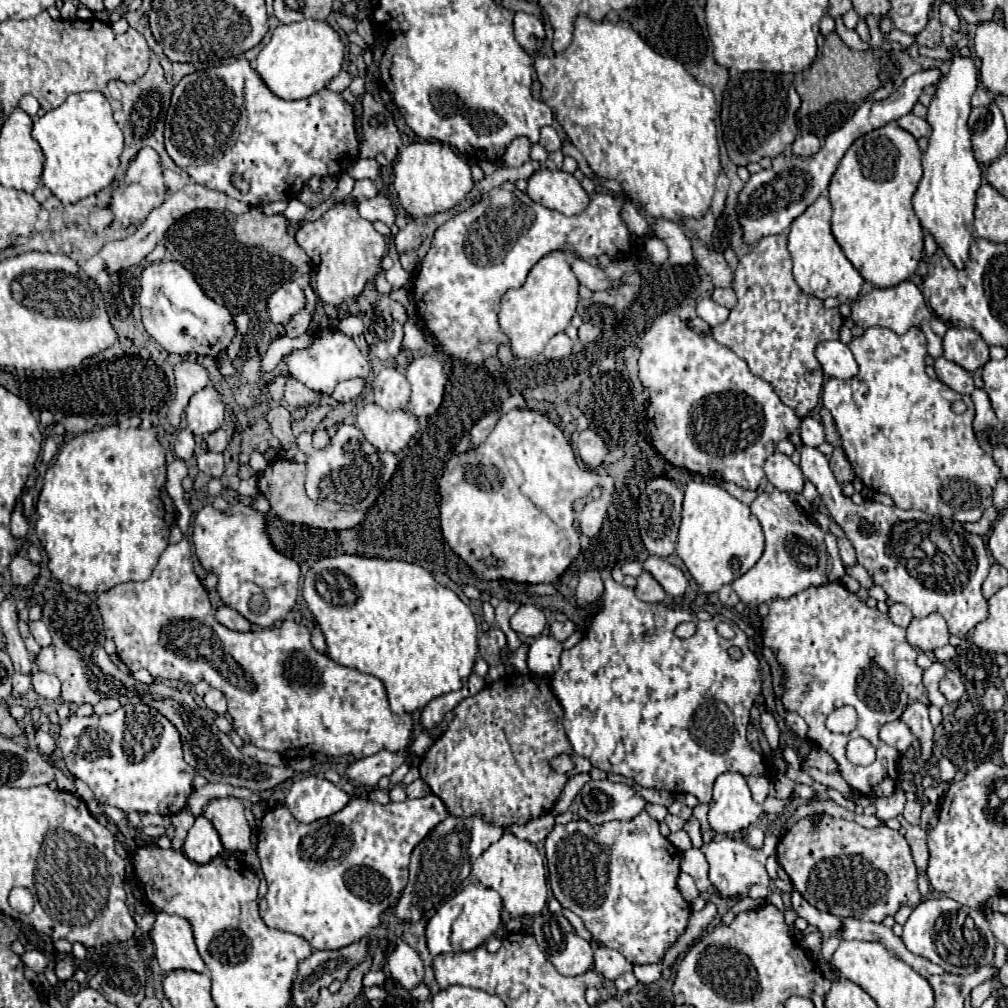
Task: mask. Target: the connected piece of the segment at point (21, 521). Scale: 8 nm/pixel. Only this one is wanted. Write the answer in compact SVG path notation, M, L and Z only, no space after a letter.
M19 501L19 503L15 505L13 517L11 517L11 533L13 533L15 537L23 537L23 535L27 533L27 529L29 529L29 519L27 519L25 513L23 513L23 501Z

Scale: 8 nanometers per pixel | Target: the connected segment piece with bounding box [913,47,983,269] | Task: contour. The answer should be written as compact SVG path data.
M959 47L949 49L951 59L947 71L935 83L935 95L927 109L927 123L933 133L929 137L929 147L923 155L923 179L913 195L913 209L923 225L945 255L963 267L969 257L969 245L973 243L973 209L975 193L981 185L981 167L975 161L971 147L971 131L967 125L971 113L971 95L977 89L977 67L971 57L963 57Z

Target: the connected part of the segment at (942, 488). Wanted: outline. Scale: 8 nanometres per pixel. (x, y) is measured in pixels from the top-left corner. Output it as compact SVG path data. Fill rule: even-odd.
M871 327L861 337L849 343L849 349L859 361L859 373L847 381L827 379L823 385L823 407L831 411L837 431L843 441L843 451L865 487L885 493L901 509L925 511L933 517L945 517L957 523L975 523L983 511L991 505L991 493L995 489L1001 471L991 455L981 451L973 433L973 401L969 395L959 395L945 383L929 379L925 373L927 341L921 329L909 329L897 335L883 327ZM963 399L967 411L957 415L951 411L951 403Z

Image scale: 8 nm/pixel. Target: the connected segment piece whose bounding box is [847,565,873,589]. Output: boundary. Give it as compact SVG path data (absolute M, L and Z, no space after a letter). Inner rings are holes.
M853 565L853 567L847 569L847 573L849 573L851 577L855 577L855 579L861 583L861 587L865 587L865 589L873 587L873 579L869 579L869 571L865 571L865 567Z

